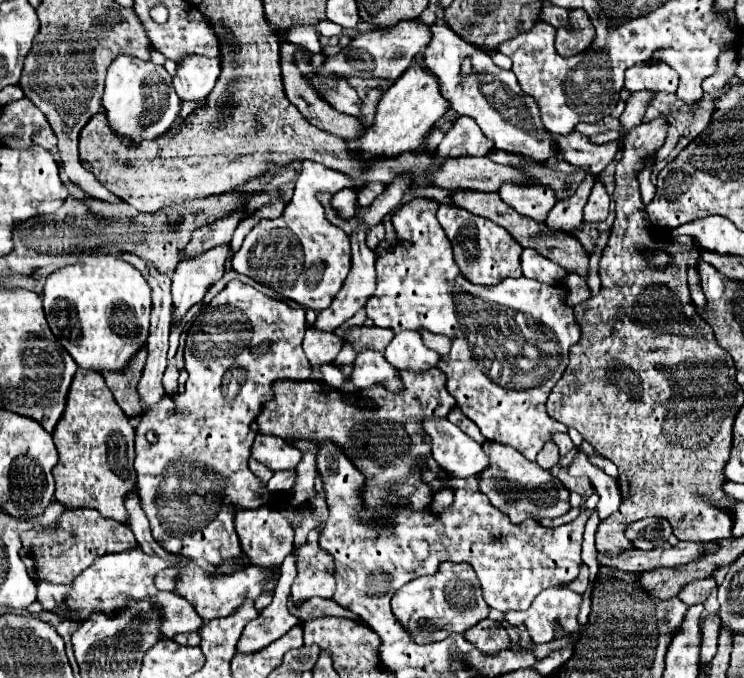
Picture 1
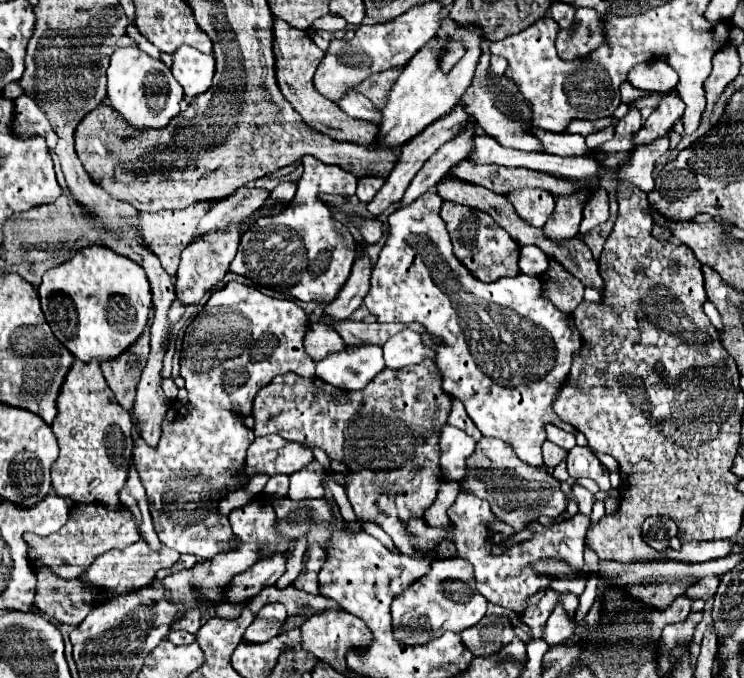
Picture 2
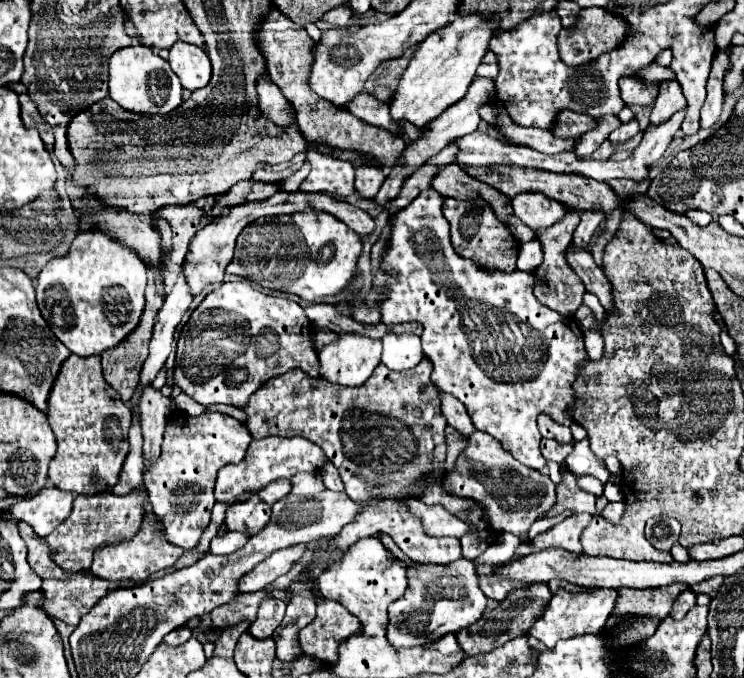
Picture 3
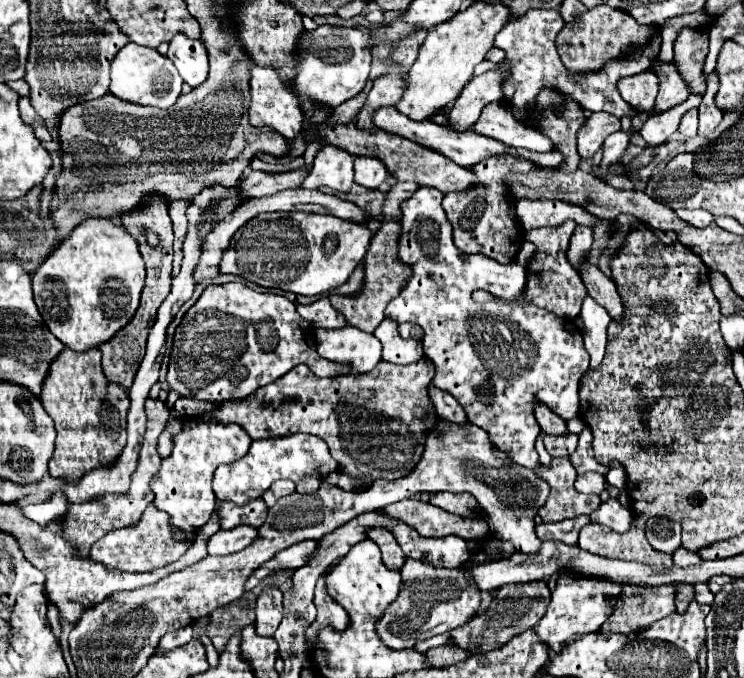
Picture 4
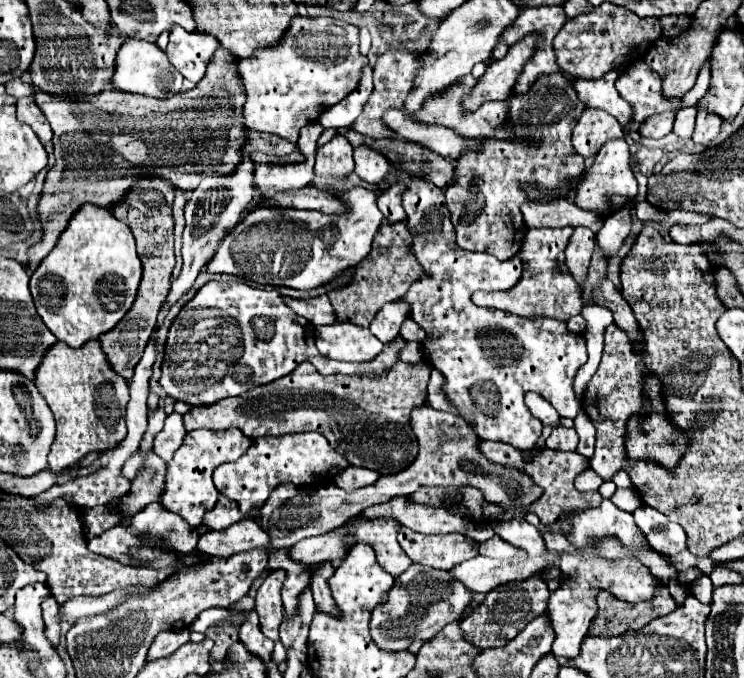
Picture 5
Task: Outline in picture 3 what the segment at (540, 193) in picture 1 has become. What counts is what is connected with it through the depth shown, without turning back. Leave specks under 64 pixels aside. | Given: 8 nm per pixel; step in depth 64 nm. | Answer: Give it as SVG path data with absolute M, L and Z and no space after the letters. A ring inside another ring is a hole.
M534 192L512 198L512 208L516 218L520 218L532 230L548 228L568 214L568 208L564 204Z

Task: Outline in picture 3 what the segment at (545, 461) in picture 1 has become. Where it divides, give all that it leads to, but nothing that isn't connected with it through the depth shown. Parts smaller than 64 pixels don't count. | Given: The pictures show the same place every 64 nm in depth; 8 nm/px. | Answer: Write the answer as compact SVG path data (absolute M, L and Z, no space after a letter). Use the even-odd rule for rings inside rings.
M542 438L542 454L544 458L548 460L554 460L554 462L564 462L566 456L574 450L574 442L568 442L568 444L562 444L562 442L556 442L556 440L548 440L548 438Z

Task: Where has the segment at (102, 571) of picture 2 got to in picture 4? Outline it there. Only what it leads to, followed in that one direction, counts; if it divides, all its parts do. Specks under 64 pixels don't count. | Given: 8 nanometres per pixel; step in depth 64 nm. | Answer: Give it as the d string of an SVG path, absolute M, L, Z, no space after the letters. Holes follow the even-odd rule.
M148 504L144 516L136 524L128 528L110 530L104 538L94 542L90 548L90 556L92 560L100 560L108 568L120 568L126 572L144 572L178 560L192 544L194 542L190 538L176 538L176 528L172 526L170 516L158 510L156 504Z

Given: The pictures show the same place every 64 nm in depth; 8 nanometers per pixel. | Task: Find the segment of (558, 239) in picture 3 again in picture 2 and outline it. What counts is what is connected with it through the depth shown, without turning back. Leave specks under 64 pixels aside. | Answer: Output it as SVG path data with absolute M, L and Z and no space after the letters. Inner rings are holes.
M568 196L564 200L556 200L556 216L544 224L544 234L552 242L564 242L576 236L580 220L582 220L582 204L576 196ZM548 258L550 266L544 272L542 280L542 296L550 300L560 312L572 314L576 306L582 302L584 296L584 284L576 280L560 262Z

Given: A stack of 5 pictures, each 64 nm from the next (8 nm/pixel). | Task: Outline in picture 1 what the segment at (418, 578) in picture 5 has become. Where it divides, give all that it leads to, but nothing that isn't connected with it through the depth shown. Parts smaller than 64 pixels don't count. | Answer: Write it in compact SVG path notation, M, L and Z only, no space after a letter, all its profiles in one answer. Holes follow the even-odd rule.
M442 562L438 566L436 574L424 576L420 582L424 582L424 600L422 600L422 604L420 604L420 594L418 594L418 604L392 604L392 612L394 612L396 620L404 626L404 630L412 636L412 640L416 644L428 644L428 642L436 640L438 634L440 634L440 638L444 638L444 636L448 636L452 632L462 634L468 628L476 626L480 620L484 620L488 616L488 612L490 612L488 604L482 598L482 590L480 590L480 584L476 580L476 574L474 574L472 566L466 564L466 562Z

